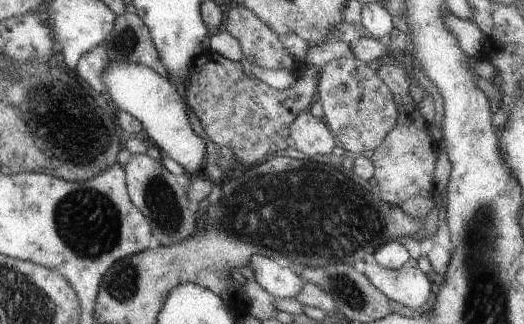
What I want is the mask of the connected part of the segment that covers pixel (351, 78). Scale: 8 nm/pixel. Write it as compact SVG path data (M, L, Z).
M355 56L335 58L323 65L318 77L318 93L324 117L348 157L362 155L367 149L374 151L393 129L398 118L398 107L393 92L377 72Z

